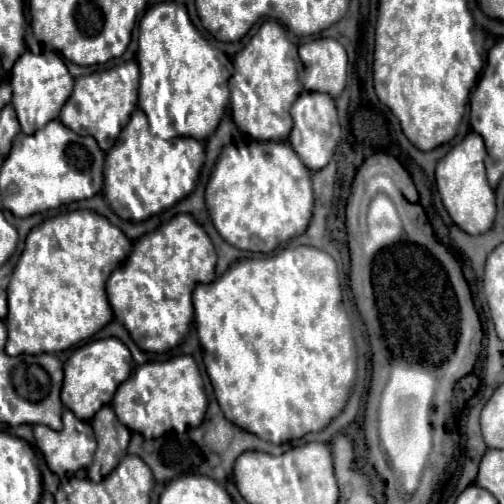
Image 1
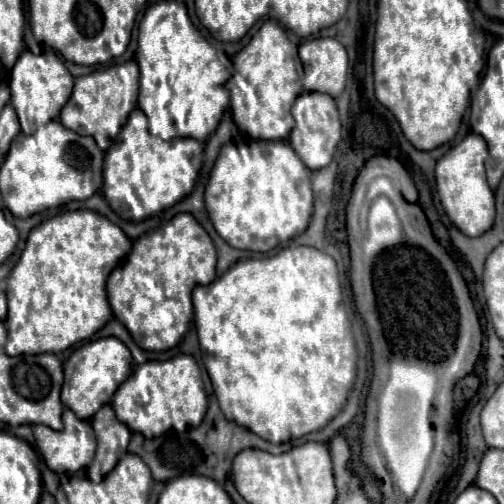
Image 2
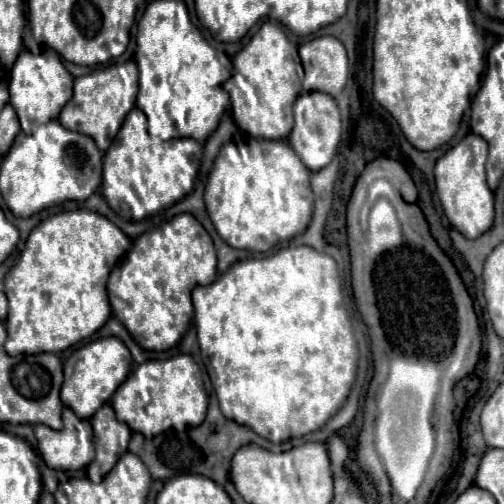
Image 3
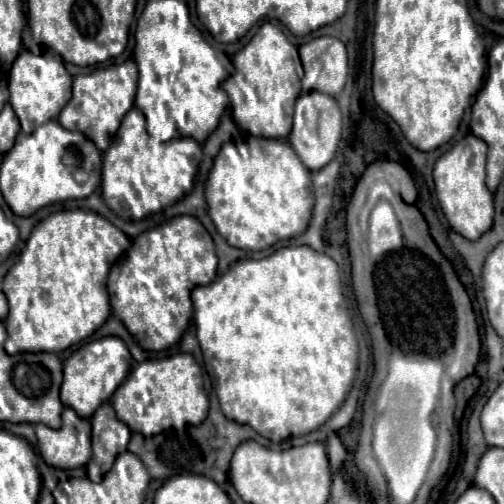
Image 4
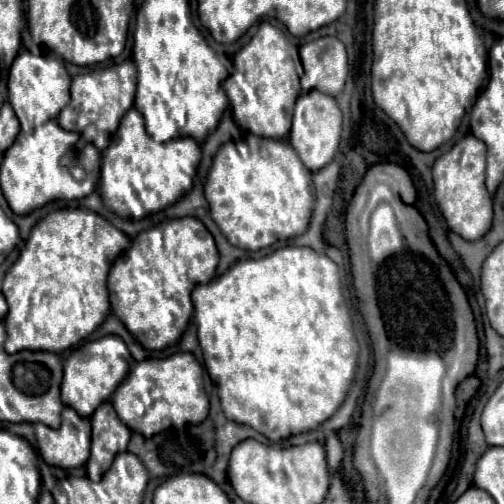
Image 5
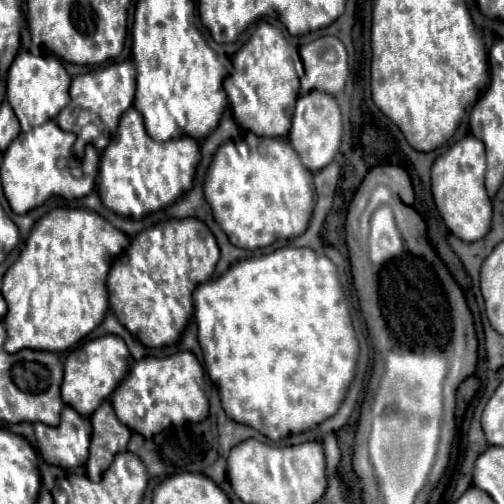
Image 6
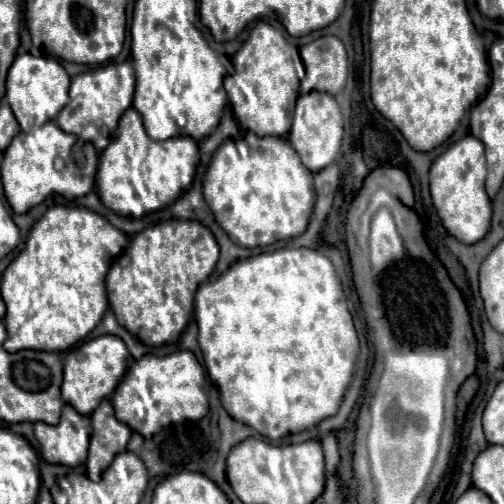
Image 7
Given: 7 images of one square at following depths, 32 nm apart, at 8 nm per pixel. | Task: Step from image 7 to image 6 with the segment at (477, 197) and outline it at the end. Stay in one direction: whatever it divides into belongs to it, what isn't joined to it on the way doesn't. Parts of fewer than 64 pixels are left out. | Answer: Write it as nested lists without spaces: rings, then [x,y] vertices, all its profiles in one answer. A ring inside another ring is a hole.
[[[466,136],[456,142],[446,154],[438,156],[432,164],[432,194],[444,224],[452,234],[464,242],[476,242],[486,236],[492,222],[492,202],[484,188],[486,154],[484,144],[474,136]]]

